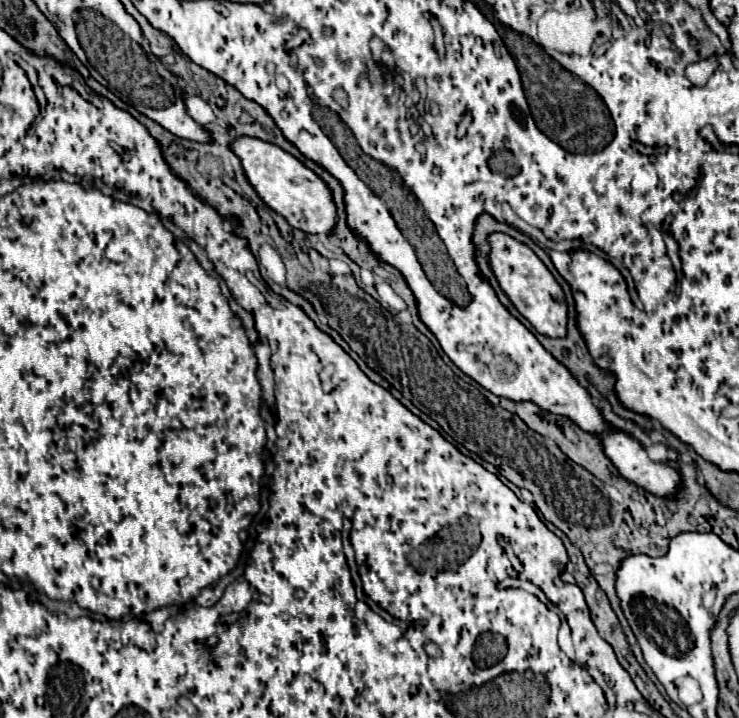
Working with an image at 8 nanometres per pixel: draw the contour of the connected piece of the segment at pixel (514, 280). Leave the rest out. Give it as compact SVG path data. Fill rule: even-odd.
M490 233L488 243L490 243L488 263L492 267L492 273L496 275L498 285L514 303L514 307L520 311L520 315L528 319L530 325L538 333L548 337L564 337L566 335L566 301L564 301L564 293L560 285L556 283L552 273L546 269L546 265L536 257L536 253L530 247L512 239L506 233Z

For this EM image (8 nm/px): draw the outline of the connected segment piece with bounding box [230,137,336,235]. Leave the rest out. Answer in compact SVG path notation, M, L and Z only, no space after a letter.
M238 137L230 143L230 151L240 159L242 171L258 197L278 215L282 215L292 227L304 233L324 233L336 223L336 207L332 203L326 183L278 145L256 137Z

